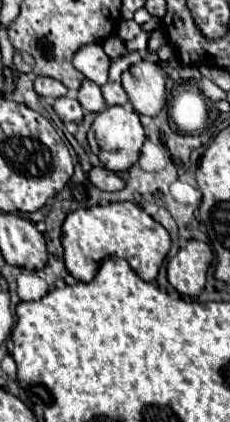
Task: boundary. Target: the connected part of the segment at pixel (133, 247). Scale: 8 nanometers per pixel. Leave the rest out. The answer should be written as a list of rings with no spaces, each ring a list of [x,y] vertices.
[[[110,203],[110,205],[96,205],[90,209],[76,209],[66,217],[61,227],[61,243],[63,259],[70,275],[78,281],[90,281],[98,270],[98,263],[106,257],[122,257],[128,261],[132,271],[152,283],[158,275],[158,269],[164,257],[170,251],[170,235],[168,231],[154,221],[150,215],[142,211],[136,203]]]

